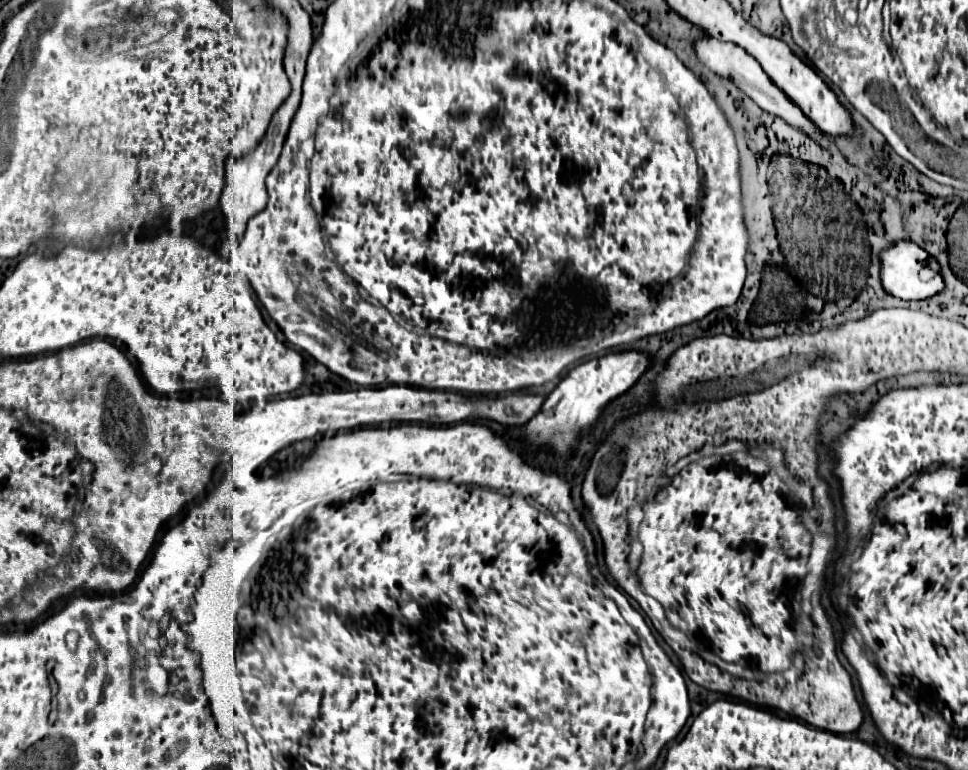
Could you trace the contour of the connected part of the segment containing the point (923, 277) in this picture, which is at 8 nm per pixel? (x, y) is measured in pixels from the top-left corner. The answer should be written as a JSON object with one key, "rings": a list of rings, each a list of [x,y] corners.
{"rings":[[[895,241],[893,245],[881,249],[881,285],[883,289],[903,301],[911,299],[927,299],[943,289],[943,277],[939,273],[937,261],[933,261],[919,245],[913,241]]]}

